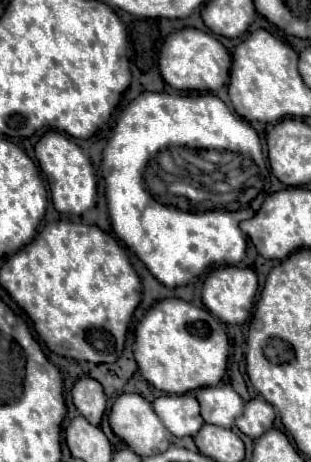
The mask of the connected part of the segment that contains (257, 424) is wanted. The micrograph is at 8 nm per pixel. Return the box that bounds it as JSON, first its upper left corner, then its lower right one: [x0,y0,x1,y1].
[235,396,275,440]

